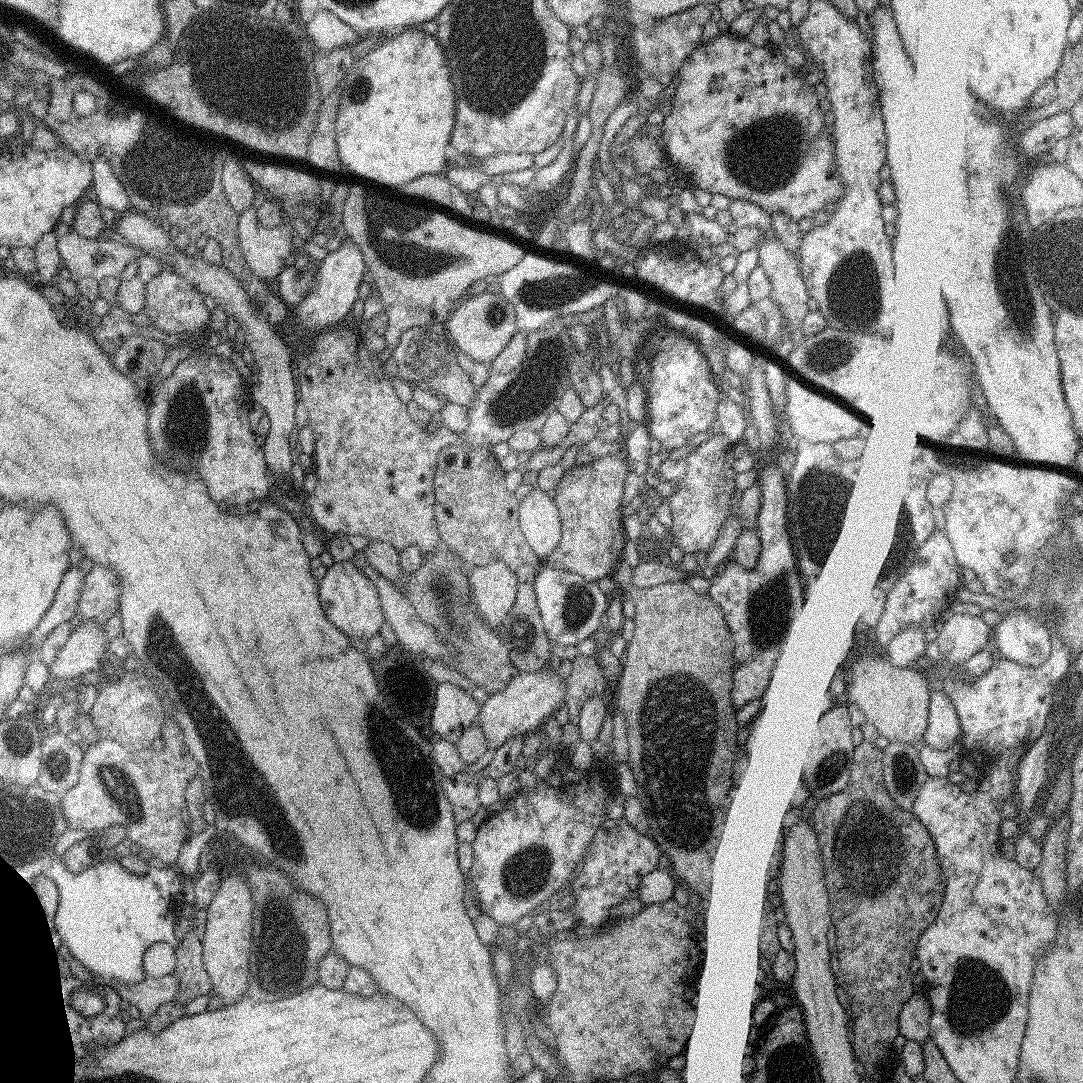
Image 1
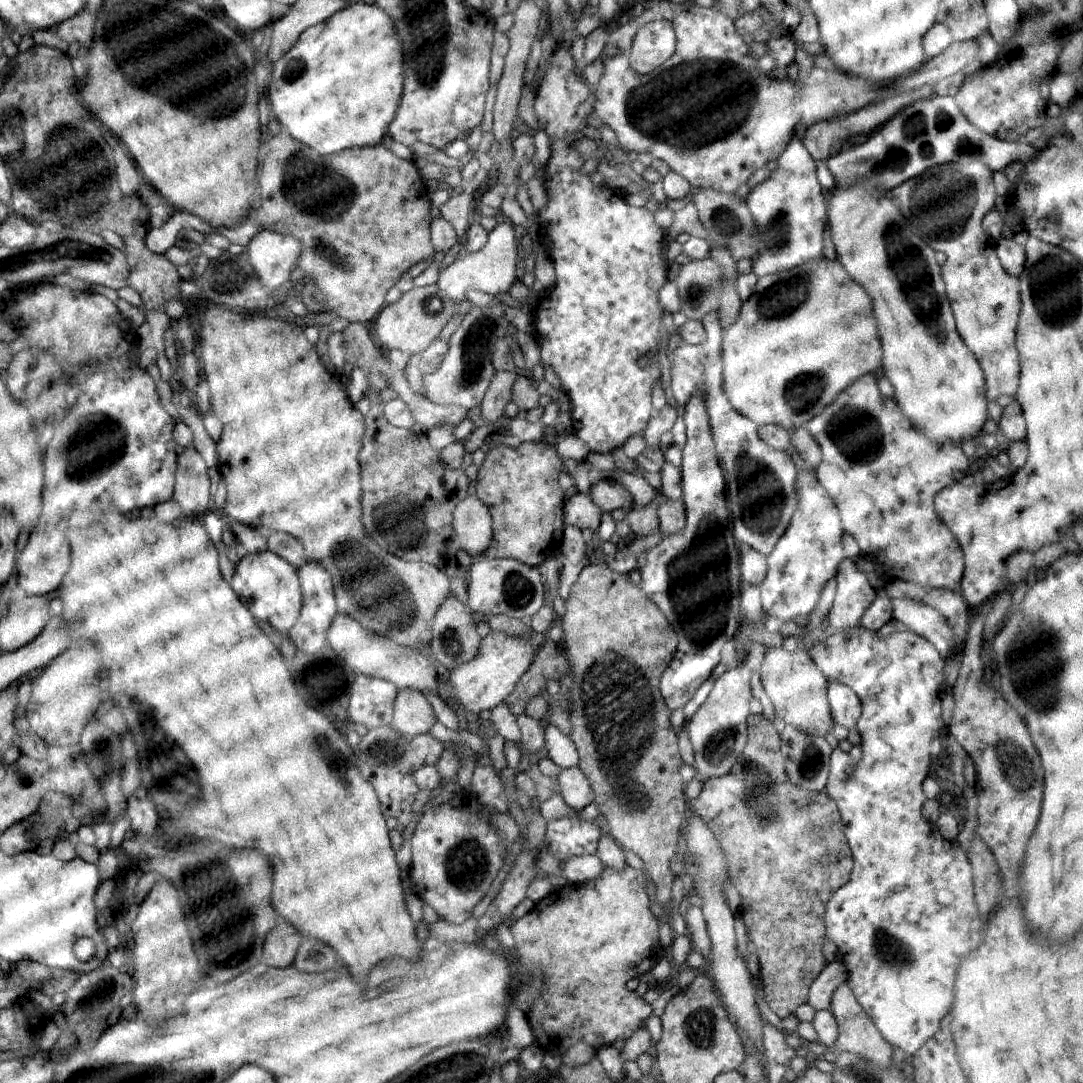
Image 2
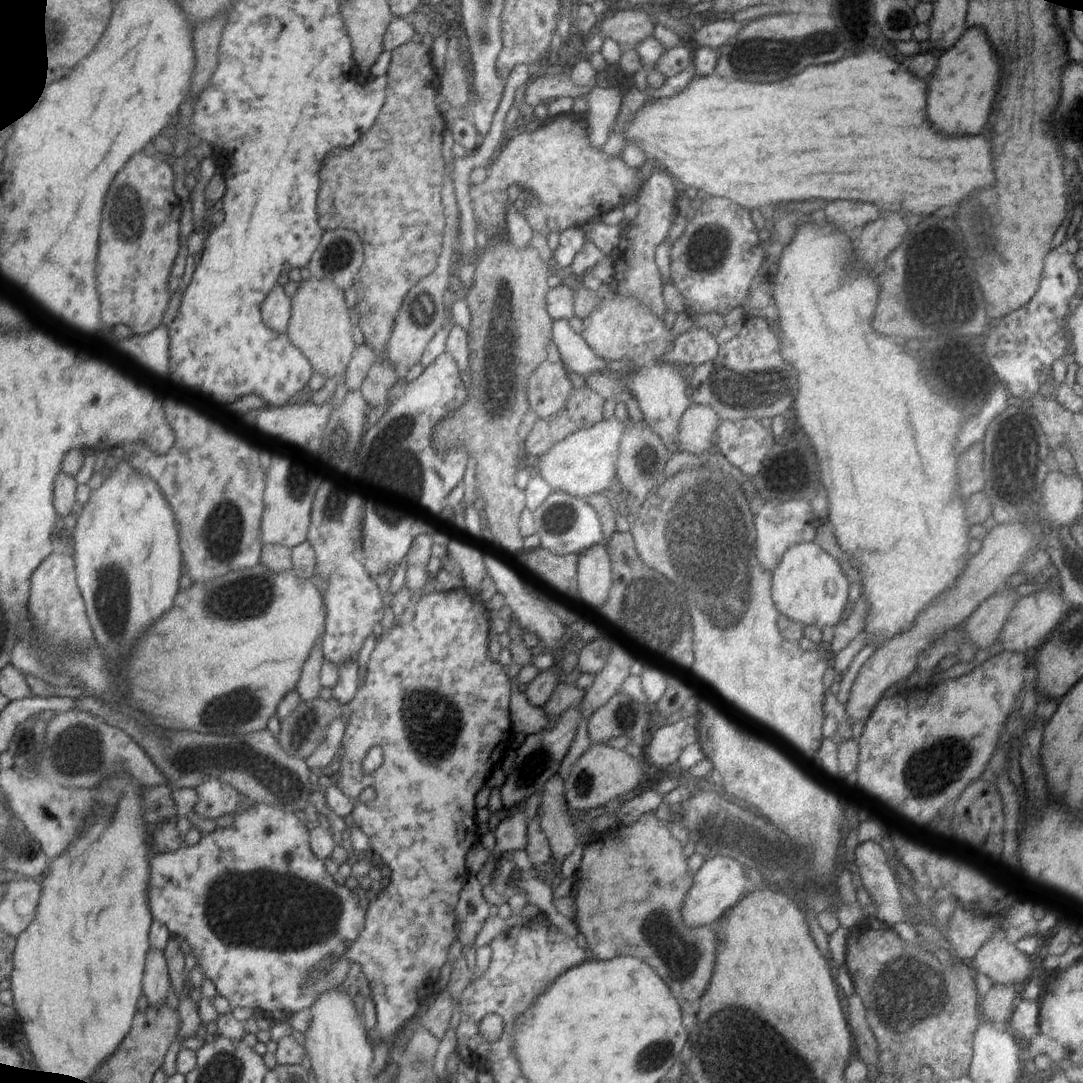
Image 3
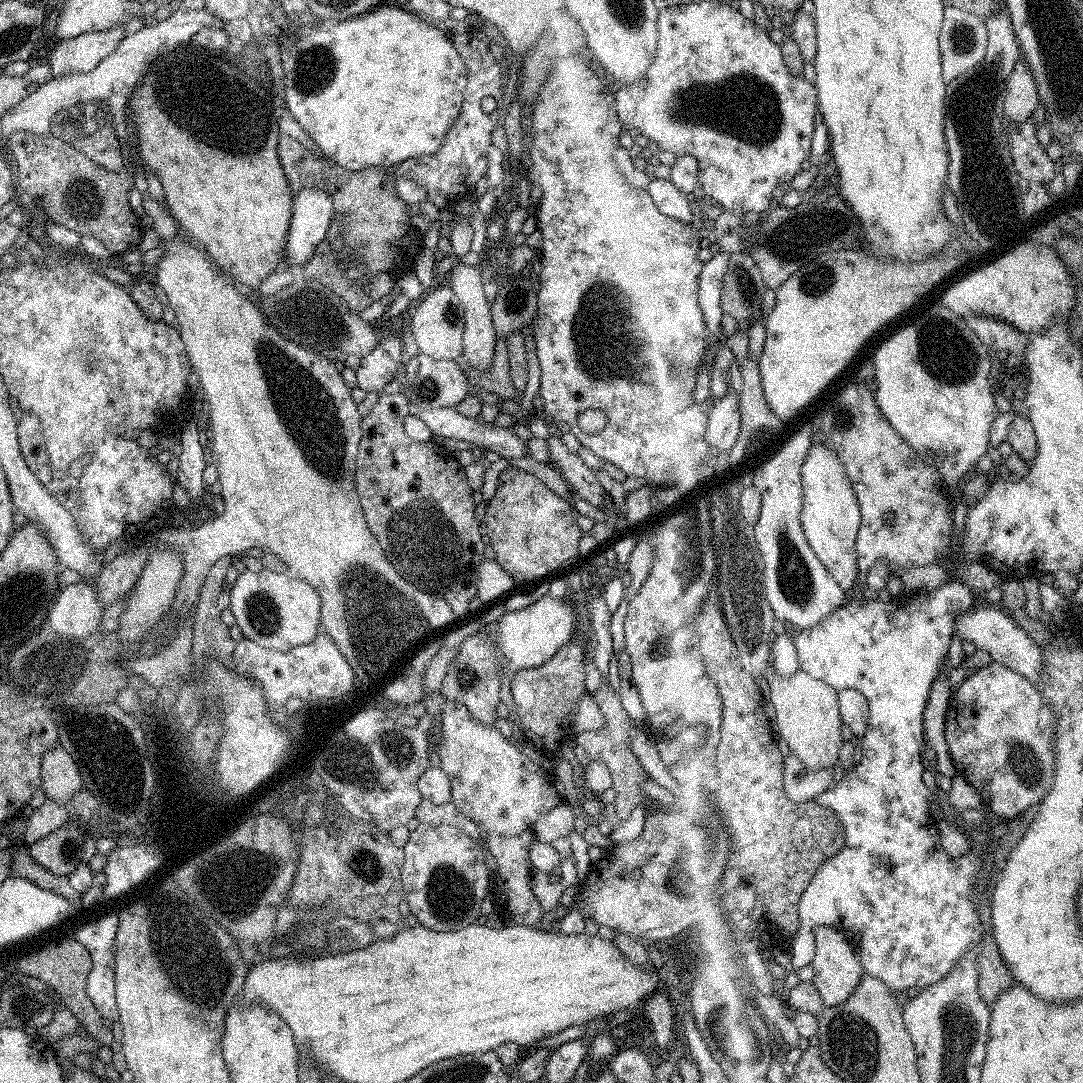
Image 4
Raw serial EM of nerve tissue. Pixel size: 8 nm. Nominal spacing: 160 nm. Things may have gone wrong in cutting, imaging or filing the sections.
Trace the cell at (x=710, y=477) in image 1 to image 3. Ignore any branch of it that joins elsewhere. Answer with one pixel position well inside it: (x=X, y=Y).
(x=534, y=616)

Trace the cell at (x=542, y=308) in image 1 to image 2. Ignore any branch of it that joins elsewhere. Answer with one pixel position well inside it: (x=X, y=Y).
(x=493, y=270)

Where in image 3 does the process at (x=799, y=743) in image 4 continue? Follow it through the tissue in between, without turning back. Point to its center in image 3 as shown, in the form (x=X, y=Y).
(x=319, y=322)

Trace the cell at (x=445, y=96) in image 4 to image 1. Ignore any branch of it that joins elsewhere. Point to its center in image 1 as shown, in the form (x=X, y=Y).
(x=395, y=111)

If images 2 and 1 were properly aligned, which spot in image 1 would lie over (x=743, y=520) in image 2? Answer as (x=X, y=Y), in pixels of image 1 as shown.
(x=812, y=538)

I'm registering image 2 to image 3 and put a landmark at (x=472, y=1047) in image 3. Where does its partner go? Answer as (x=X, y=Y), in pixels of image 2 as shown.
(x=474, y=28)

